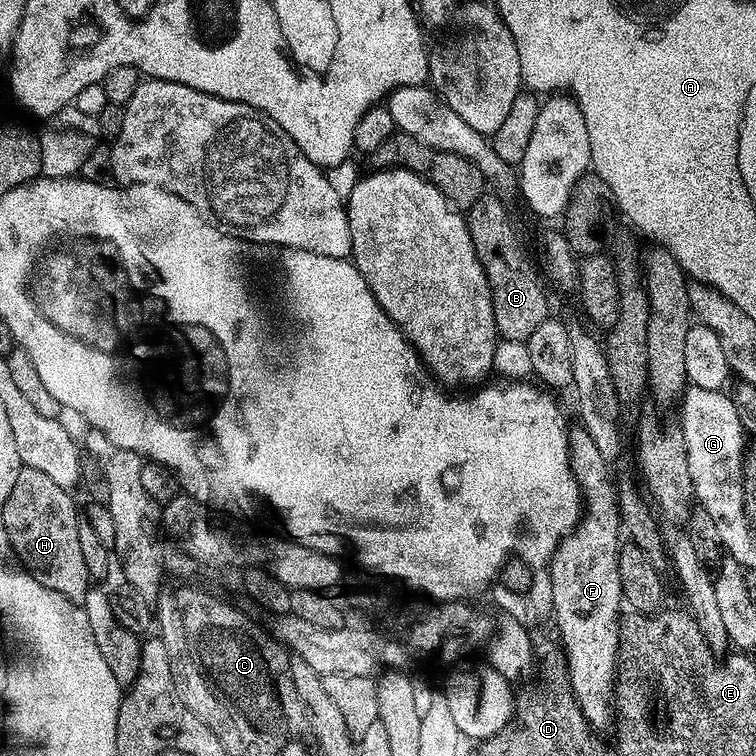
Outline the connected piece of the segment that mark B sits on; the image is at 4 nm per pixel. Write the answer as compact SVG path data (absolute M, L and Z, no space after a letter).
M485 194L468 207L466 219L478 262L482 262L482 270L492 291L496 331L505 340L527 342L535 328L549 319L548 296L536 277L531 258L516 237L516 228L508 217L508 208L498 197Z

